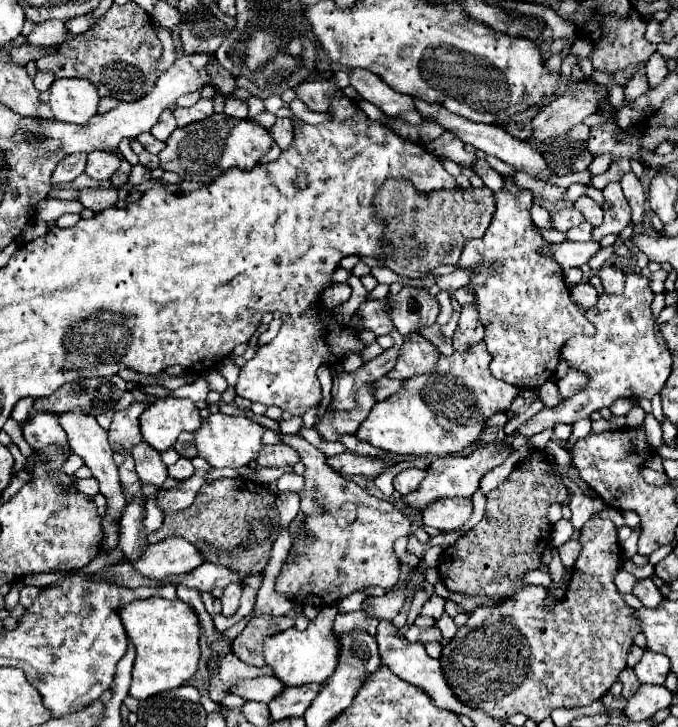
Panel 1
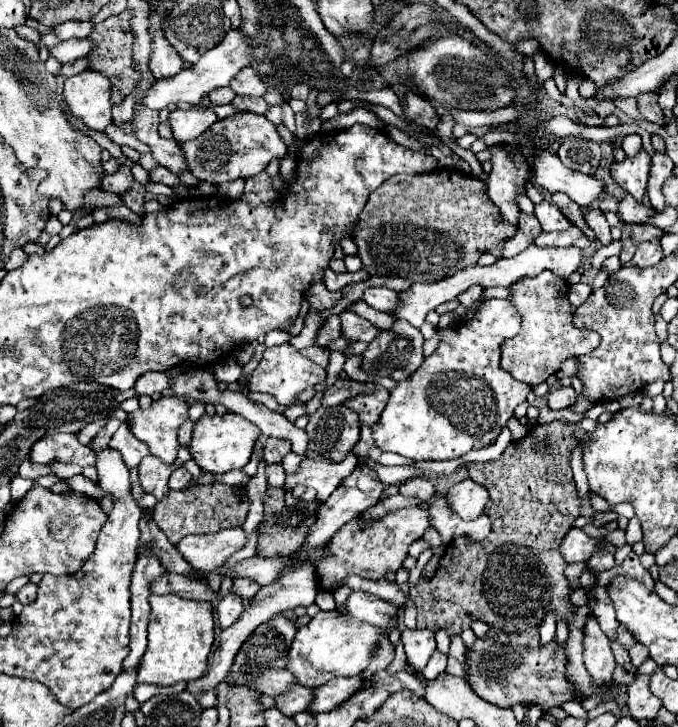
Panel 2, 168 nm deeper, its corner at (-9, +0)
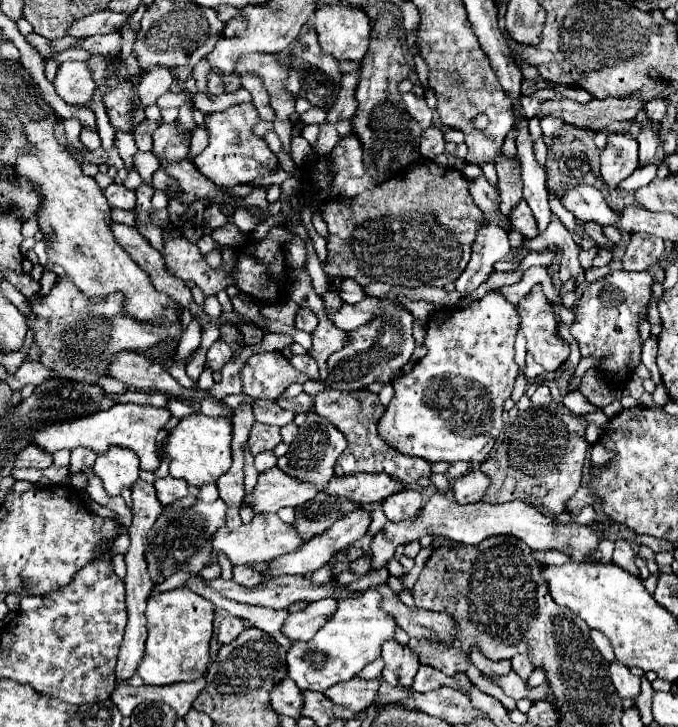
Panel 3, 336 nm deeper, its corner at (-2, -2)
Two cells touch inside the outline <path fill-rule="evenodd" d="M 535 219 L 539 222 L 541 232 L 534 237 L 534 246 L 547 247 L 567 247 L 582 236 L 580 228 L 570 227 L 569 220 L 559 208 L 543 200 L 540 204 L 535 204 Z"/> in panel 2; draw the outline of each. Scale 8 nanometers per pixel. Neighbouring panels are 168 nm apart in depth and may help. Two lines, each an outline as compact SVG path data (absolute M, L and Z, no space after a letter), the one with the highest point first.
M543 200L540 204L535 204L535 219L539 222L540 228L543 232L564 231L570 228L569 220L559 208Z
M570 227L564 231L543 232L534 237L534 246L547 247L567 247L572 246L573 242L582 236L580 228Z

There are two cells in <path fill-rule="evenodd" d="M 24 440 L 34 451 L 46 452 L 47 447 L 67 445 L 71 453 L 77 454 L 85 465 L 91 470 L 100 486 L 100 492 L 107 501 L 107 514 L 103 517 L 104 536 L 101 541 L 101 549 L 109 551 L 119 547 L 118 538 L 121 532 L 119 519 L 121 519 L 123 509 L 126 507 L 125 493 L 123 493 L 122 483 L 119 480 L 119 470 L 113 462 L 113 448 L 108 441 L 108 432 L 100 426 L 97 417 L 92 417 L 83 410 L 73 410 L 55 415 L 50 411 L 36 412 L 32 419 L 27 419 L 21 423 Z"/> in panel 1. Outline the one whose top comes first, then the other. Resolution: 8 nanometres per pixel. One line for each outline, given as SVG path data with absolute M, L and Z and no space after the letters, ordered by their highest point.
M73 410L59 415L59 424L67 434L67 447L71 453L77 454L85 465L91 470L100 486L100 492L107 501L107 514L103 517L104 536L101 541L101 549L109 551L119 547L118 538L121 532L119 519L121 519L123 509L126 507L125 493L123 493L122 483L119 480L119 470L113 462L113 448L108 441L108 432L100 426L97 417L92 417L83 410Z
M50 411L36 412L32 419L21 423L24 440L34 451L46 452L47 447L67 445L67 434L59 424L59 415Z

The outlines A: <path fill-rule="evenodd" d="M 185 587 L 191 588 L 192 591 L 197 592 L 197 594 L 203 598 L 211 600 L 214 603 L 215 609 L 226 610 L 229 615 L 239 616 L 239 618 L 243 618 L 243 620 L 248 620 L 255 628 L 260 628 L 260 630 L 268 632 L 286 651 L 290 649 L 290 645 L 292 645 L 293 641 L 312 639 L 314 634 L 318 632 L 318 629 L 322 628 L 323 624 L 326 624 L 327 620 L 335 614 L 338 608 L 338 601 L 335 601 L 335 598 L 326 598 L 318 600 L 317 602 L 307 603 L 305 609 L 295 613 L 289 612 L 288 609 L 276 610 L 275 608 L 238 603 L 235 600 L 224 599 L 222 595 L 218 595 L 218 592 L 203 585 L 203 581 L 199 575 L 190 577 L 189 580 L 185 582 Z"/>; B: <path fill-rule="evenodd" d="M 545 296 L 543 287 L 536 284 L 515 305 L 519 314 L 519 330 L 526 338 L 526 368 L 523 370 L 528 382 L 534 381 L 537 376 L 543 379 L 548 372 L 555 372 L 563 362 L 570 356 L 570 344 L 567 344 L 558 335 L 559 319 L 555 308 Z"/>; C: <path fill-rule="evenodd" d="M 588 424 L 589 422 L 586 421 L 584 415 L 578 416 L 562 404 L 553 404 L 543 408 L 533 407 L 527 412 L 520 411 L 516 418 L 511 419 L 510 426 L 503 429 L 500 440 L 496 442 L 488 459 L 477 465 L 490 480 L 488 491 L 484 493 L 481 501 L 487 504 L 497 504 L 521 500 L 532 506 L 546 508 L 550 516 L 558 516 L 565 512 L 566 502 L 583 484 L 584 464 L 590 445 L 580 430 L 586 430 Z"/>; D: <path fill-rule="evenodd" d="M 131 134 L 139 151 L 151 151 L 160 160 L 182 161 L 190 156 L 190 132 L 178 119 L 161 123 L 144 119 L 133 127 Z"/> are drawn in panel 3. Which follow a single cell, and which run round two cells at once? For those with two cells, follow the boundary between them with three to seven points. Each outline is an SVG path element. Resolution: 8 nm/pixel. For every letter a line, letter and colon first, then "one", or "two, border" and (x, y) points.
A: two, border (290, 612), (285, 618), (281, 630), (292, 641)
B: two, border (527, 353), (537, 362), (547, 372)
C: one
D: two, border (159, 123), (152, 132), (151, 150)

